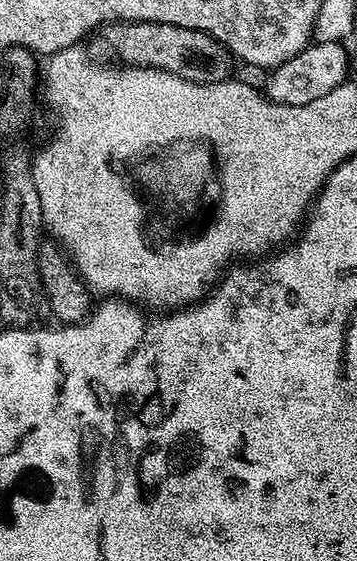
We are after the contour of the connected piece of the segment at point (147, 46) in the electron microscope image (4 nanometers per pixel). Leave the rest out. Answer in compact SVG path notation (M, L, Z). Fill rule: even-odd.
M117 21L107 24L102 34L108 47L124 65L155 67L157 71L169 71L198 83L217 83L231 79L234 75L234 56L224 44L198 29L186 29L169 23L138 21L125 23ZM233 63L233 65L232 65Z

